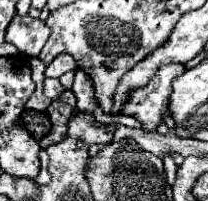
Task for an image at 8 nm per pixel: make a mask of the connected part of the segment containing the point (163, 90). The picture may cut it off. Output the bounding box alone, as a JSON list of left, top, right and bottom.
[121,65,185,131]

